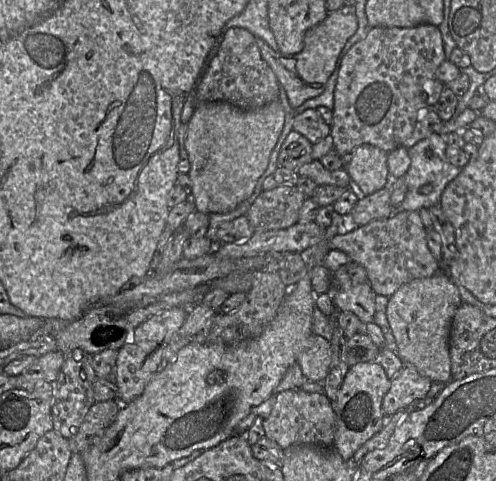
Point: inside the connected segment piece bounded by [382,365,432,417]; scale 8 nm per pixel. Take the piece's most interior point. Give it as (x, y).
(408, 386)

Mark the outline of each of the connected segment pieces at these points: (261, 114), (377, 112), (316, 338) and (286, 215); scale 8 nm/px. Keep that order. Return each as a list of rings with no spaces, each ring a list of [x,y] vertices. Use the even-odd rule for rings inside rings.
[[[279,100],[253,110],[244,110],[223,101],[197,105],[188,122],[185,139],[185,149],[190,163],[188,175],[192,181],[190,197],[196,210],[205,214],[225,213],[247,200],[269,165],[284,124],[285,111]]]
[[[420,24],[408,28],[372,27],[364,39],[351,47],[342,61],[335,89],[330,134],[336,153],[342,158],[348,158],[362,144],[371,144],[386,152],[402,145],[428,109],[425,84],[436,79],[437,68],[446,60],[443,38],[438,26]]]
[[[312,333],[307,340],[307,346],[297,358],[304,376],[312,382],[323,382],[331,363],[331,343],[324,337]]]
[[[281,185],[262,191],[245,215],[255,231],[285,229],[298,222],[305,200],[297,185]]]

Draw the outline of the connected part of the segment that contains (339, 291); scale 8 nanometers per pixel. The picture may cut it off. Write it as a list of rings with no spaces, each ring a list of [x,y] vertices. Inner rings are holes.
[[[346,266],[332,273],[330,294],[338,311],[352,312],[363,323],[374,321],[375,292],[368,282],[353,281]]]

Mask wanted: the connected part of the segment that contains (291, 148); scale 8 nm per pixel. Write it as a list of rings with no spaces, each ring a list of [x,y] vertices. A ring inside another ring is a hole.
[[[292,130],[282,145],[278,158],[279,167],[298,171],[301,166],[314,160],[313,146],[305,136]]]

